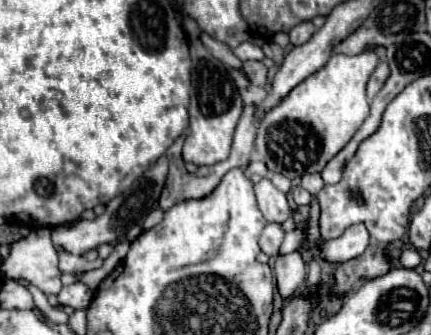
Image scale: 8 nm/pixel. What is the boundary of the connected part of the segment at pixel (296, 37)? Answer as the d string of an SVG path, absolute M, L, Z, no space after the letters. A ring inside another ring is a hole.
M306 20L306 22L300 22L298 26L294 26L292 30L290 30L290 42L294 44L294 46L298 46L298 44L304 44L304 42L308 42L310 40L310 36L314 34L314 24L310 22L310 20Z

